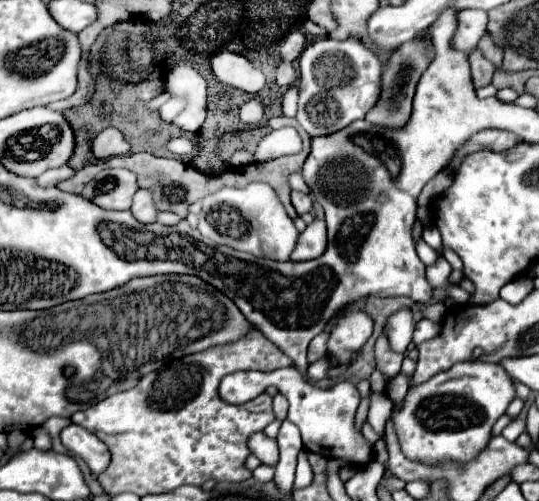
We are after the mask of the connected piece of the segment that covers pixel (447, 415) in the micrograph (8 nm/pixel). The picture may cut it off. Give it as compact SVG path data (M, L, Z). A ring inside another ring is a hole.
M457 363L453 369L431 377L411 389L403 409L395 415L401 449L409 459L439 465L445 461L469 461L491 439L491 427L515 399L513 379L501 365Z

